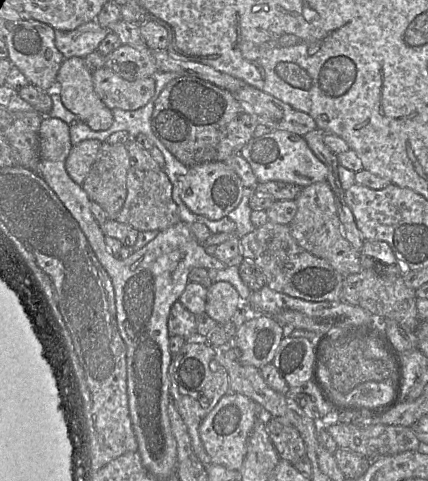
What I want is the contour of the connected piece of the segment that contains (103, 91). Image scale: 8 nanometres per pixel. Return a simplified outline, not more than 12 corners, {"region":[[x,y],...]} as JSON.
{"region":[[107,67],[92,73],[96,94],[113,109],[137,110],[155,78],[127,81]]}

